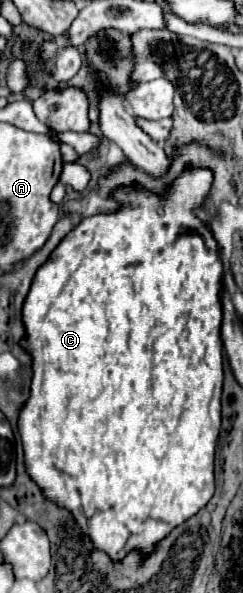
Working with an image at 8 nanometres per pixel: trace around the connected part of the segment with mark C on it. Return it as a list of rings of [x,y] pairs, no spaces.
[[[185,166],[185,170],[173,180],[163,196],[149,192],[137,184],[117,186],[111,192],[111,200],[119,204],[113,214],[95,214],[83,218],[55,248],[47,262],[35,274],[31,290],[23,304],[23,348],[33,358],[33,378],[27,402],[19,410],[19,434],[23,440],[25,468],[31,480],[41,488],[43,496],[59,508],[67,508],[75,516],[83,536],[95,544],[95,550],[107,552],[111,560],[119,562],[129,552],[149,556],[157,544],[169,536],[169,532],[197,514],[211,500],[213,460],[215,444],[221,428],[221,386],[223,386],[223,342],[221,342],[221,290],[223,290],[223,262],[221,248],[209,228],[209,222],[197,214],[203,212],[205,200],[213,184],[213,172],[209,168]]]

